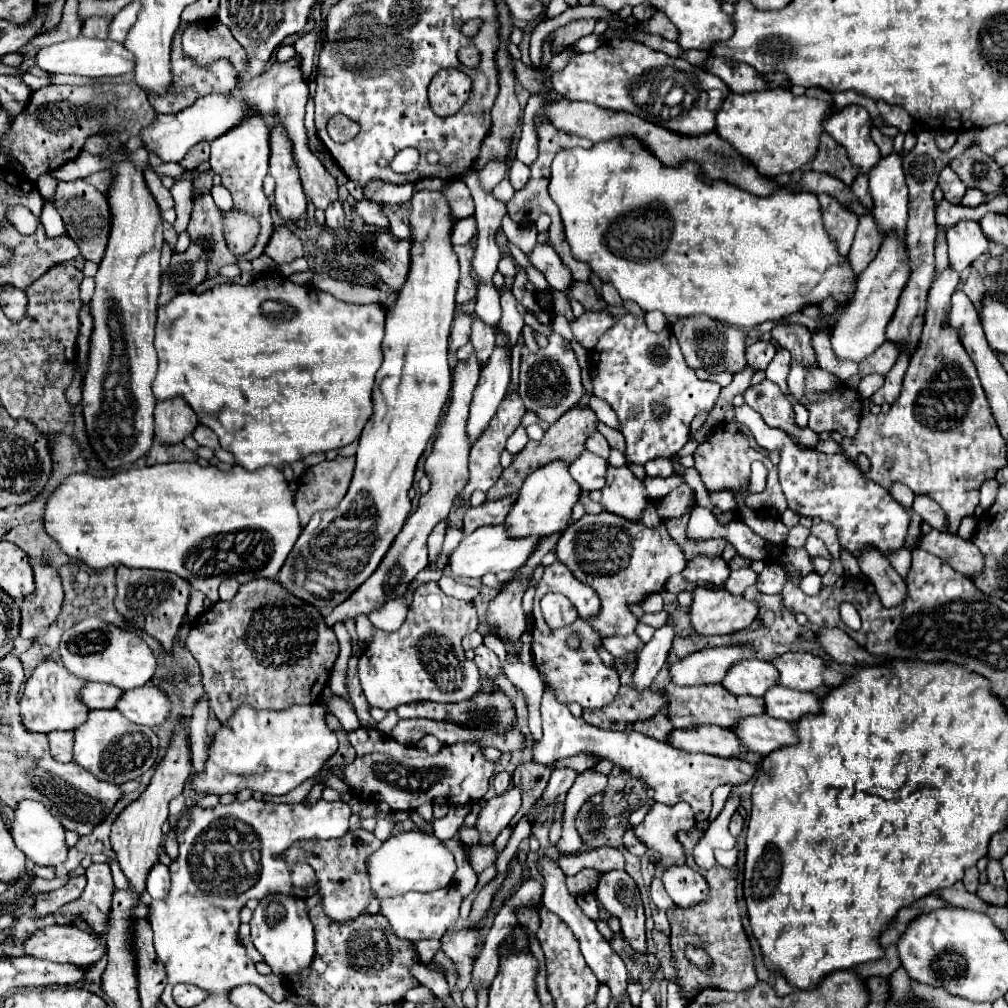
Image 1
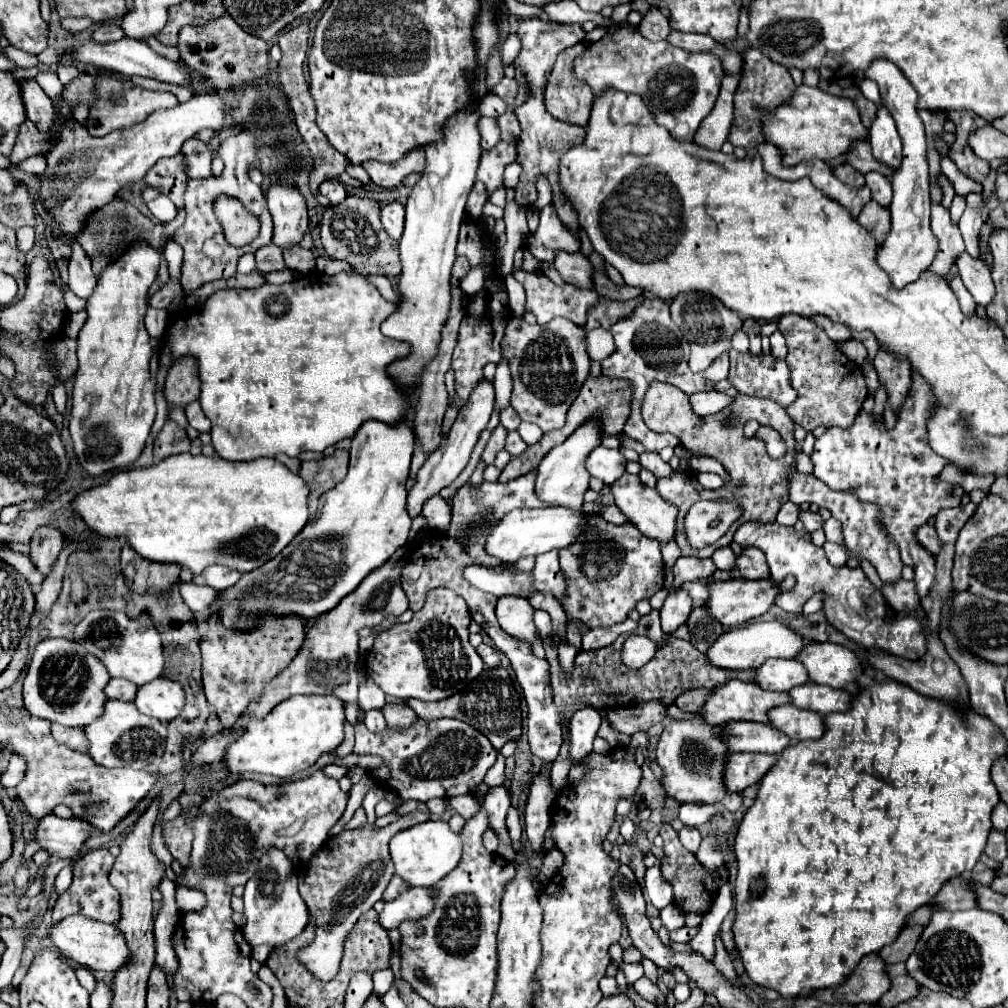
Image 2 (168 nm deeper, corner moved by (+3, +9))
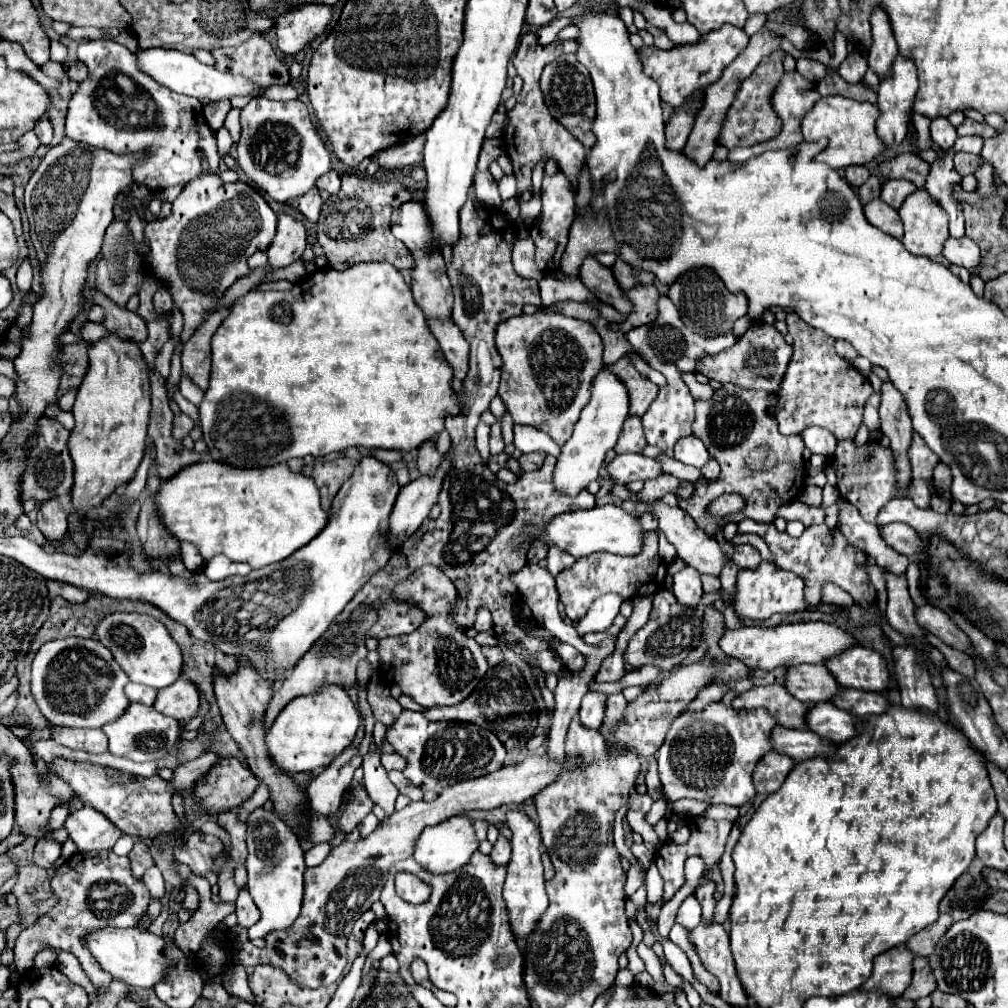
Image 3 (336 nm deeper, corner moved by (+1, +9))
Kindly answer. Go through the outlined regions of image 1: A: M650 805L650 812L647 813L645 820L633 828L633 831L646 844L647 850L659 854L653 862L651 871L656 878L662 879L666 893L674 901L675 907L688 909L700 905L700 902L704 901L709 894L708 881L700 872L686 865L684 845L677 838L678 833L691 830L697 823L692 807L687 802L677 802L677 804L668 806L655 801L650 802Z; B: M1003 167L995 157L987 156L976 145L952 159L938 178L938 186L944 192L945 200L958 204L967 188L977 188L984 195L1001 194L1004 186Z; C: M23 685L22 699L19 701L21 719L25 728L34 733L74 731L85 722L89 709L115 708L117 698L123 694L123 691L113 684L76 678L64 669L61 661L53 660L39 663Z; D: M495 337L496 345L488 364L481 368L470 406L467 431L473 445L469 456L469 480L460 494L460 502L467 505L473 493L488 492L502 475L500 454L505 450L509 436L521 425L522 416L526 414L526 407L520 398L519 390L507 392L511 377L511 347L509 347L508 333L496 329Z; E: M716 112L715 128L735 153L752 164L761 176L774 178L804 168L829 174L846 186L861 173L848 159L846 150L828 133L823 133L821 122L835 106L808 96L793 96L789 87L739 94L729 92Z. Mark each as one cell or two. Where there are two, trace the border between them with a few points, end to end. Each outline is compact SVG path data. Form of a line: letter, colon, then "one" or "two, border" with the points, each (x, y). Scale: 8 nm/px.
A: two, border (685, 865), (669, 868), (662, 878)
B: two, border (947, 164), (957, 176), (967, 187)
C: two, border (85, 681), (76, 693), (76, 697), (88, 709)
D: two, border (507, 392), (491, 418), (474, 443)
E: two, border (823, 133), (818, 138), (816, 151), (806, 167)

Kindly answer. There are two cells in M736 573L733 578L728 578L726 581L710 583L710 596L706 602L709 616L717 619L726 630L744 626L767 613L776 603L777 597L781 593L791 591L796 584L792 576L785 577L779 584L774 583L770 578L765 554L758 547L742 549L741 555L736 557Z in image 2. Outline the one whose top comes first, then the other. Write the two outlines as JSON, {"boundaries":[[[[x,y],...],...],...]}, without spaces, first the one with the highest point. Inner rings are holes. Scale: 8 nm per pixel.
{"boundaries":[[[[744,547],[736,557],[736,573],[745,579],[770,578],[765,554],[758,547]]],[[[735,574],[733,578],[728,578],[726,581],[710,583],[710,596],[706,602],[707,613],[713,619],[717,619],[726,630],[739,628],[767,613],[776,603],[777,597],[781,593],[791,591],[795,584],[796,580],[792,576],[787,576],[781,583],[776,584],[771,578],[745,579]]]]}

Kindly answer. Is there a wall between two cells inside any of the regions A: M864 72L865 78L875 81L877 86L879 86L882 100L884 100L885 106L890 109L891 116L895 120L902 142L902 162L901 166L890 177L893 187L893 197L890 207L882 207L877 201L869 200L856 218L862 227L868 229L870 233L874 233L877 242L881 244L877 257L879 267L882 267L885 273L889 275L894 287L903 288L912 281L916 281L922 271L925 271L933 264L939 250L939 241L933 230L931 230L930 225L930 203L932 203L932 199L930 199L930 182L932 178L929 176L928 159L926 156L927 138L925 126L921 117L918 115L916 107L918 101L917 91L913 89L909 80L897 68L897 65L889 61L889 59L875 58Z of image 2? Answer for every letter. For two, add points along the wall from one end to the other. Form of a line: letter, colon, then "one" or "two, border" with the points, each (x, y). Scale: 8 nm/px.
A: two, border (888, 208), (890, 228), (882, 244)

